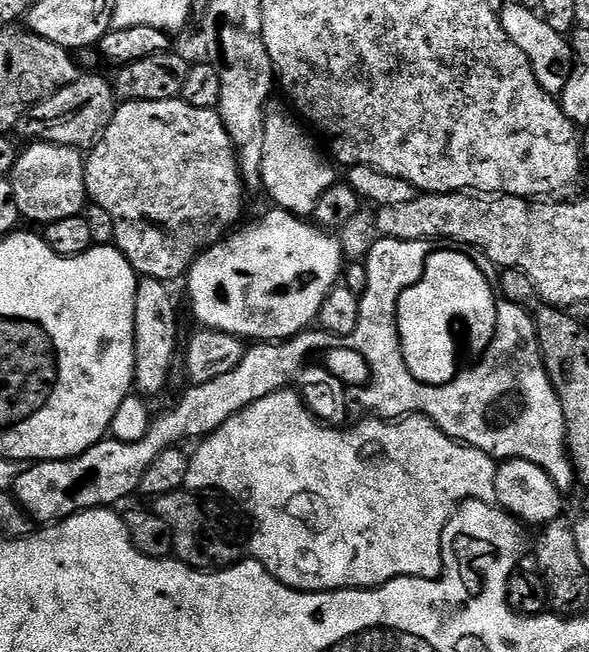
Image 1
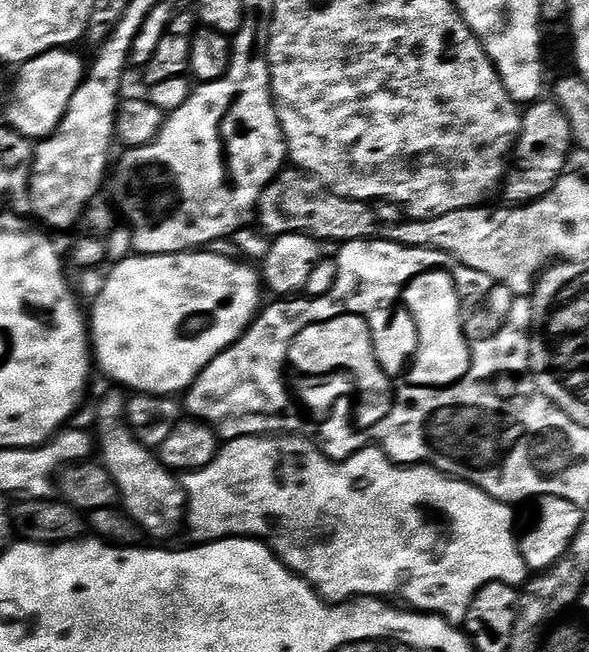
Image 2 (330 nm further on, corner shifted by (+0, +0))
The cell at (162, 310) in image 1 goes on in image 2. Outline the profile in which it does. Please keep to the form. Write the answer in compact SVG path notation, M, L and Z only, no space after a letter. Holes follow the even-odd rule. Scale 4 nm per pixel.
M116 392L106 393L101 398L100 405L96 408L96 428L94 427L94 432L98 437L98 456L106 471L110 474L110 478L116 484L118 500L123 511L132 518L133 522L137 524L144 534L152 535L156 539L153 541L164 542L167 536L174 535L185 523L186 493L184 486L178 479L177 473L171 472L160 461L159 455L153 449L146 448L136 441L136 436L133 435L126 419L125 397L120 397L119 394L121 395L121 393Z

